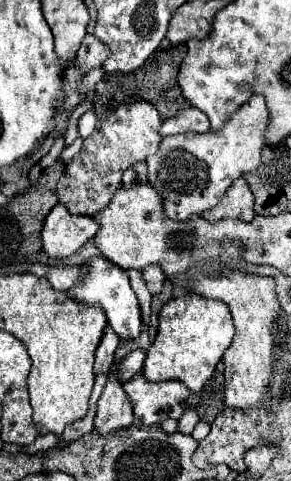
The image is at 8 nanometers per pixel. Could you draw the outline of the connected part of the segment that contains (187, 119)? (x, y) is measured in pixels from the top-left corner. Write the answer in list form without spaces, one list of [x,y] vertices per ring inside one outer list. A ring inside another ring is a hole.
[[[187,108],[179,112],[177,116],[169,118],[161,126],[161,136],[171,136],[171,134],[181,134],[181,132],[209,132],[211,124],[209,118],[199,110],[199,108]]]

